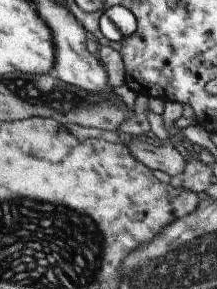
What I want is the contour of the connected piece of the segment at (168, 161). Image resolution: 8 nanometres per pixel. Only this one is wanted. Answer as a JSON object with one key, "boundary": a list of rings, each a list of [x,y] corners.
{"boundary":[[[150,137],[124,138],[125,146],[138,162],[149,170],[161,170],[167,176],[180,176],[186,162],[171,144],[154,146]]]}

